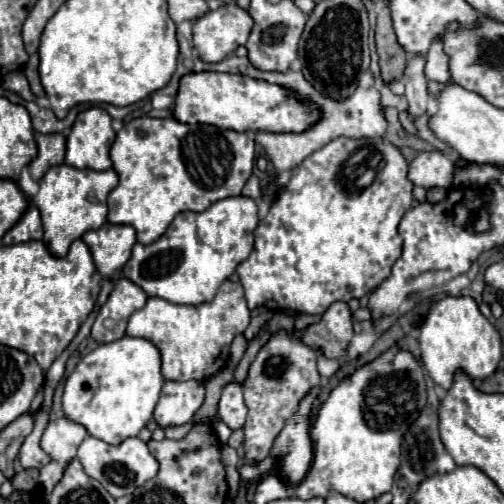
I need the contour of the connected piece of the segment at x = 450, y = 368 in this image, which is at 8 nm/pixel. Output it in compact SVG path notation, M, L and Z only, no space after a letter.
M446 296L444 300L436 302L424 324L420 326L420 350L422 362L428 370L428 376L434 384L442 386L444 390L452 388L452 380L458 370L468 374L472 380L486 380L490 378L502 360L502 342L498 330L480 314L476 302L472 298L454 298Z

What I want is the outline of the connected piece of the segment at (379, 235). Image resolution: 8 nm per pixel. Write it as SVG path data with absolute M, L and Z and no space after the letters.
M336 138L328 142L298 166L286 190L256 228L252 254L238 264L240 270L236 268L248 308L268 306L272 310L288 308L298 314L324 314L336 300L348 302L350 298L370 294L390 276L394 262L400 258L398 222L410 206L412 182L408 180L408 162L394 144L382 138Z

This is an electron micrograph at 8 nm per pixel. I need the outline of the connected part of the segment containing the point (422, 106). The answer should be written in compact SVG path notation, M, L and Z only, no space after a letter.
M410 56L410 64L406 66L404 74L404 84L406 84L406 100L408 100L408 114L412 118L420 118L426 114L426 102L428 102L428 92L426 92L426 76L424 76L424 58L420 56Z

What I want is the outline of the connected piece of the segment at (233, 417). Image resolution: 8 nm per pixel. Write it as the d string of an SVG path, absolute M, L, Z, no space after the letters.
M228 382L222 386L222 396L218 402L218 418L226 422L232 430L242 428L246 420L246 402L244 402L244 382Z

